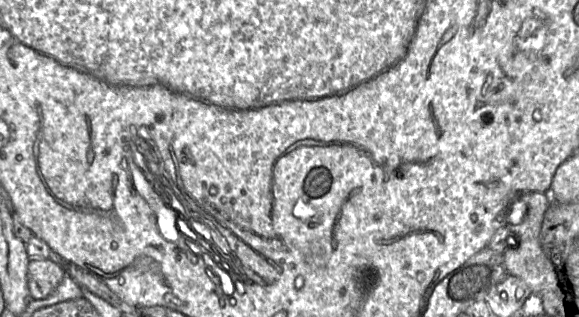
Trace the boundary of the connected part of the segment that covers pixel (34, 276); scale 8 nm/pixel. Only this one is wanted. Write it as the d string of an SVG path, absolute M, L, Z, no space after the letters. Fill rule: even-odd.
M32 258L28 264L30 299L47 298L60 284L66 270L56 258Z

